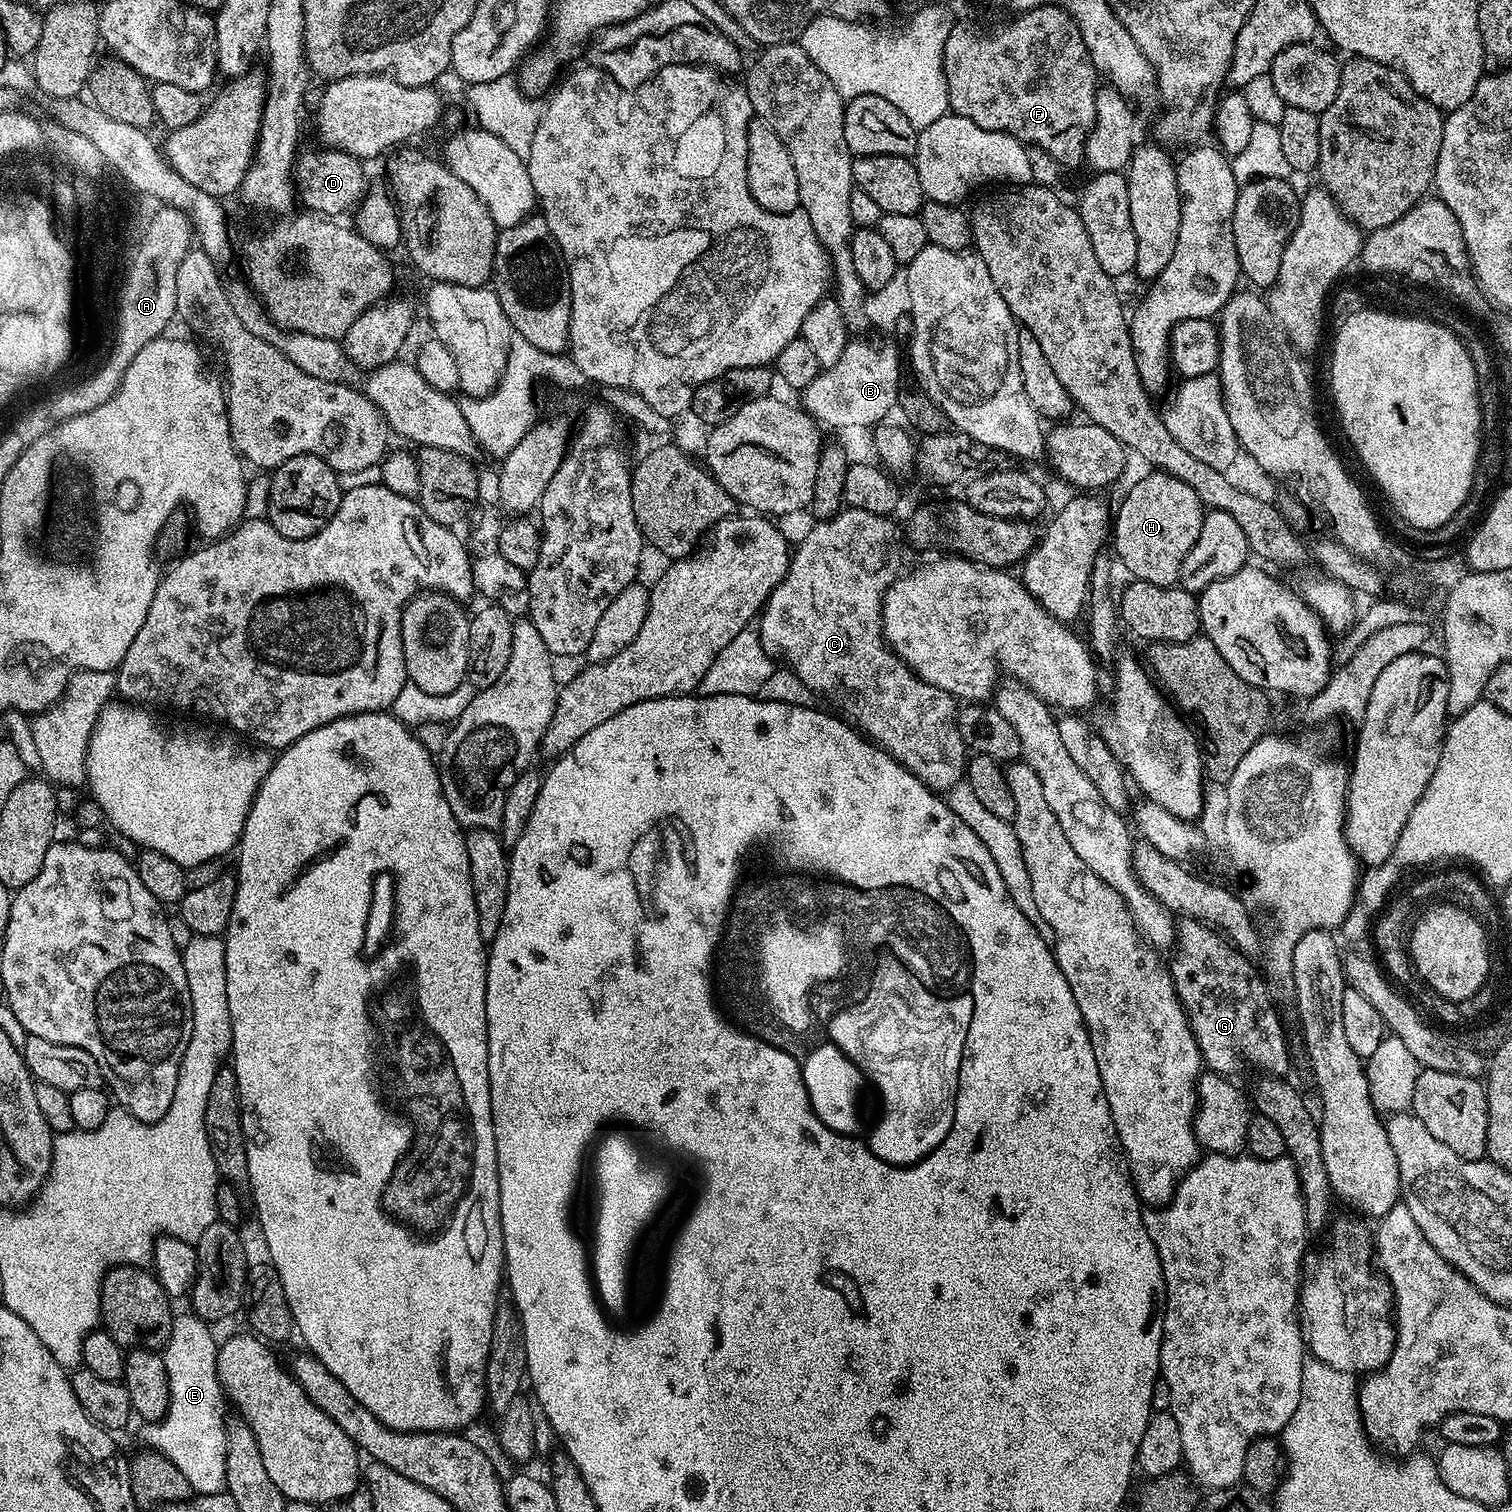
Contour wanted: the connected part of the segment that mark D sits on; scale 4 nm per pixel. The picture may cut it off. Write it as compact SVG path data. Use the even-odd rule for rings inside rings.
M323 150L324 152L308 152L299 157L296 162L296 166L294 169L294 188L295 191L298 193L298 200L305 204L307 211L312 214L319 214L321 217L324 218L344 218L340 216L344 216L349 212L349 214L355 213L357 211L358 205L361 200L364 199L365 196L368 195L370 191L370 185L368 185L368 176L364 173L365 165L358 159L357 156L351 156L350 154L346 154L345 152L337 152L335 150Z

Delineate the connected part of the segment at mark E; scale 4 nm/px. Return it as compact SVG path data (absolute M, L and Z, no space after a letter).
M195 1314L177 1315L162 1355L170 1386L170 1406L157 1424L145 1427L144 1440L149 1449L161 1452L174 1462L193 1490L226 1489L226 1397L216 1369L218 1340L212 1337L209 1321Z

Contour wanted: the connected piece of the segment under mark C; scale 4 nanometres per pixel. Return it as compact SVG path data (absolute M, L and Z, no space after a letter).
M849 507L829 520L816 520L804 541L797 548L795 545L782 582L769 594L758 618L758 631L773 661L785 660L810 691L829 696L877 748L894 757L927 788L946 794L966 776L966 745L956 721L958 701L946 690L938 690L938 686L915 676L884 639L884 591L898 576L896 528L892 522L887 516Z

